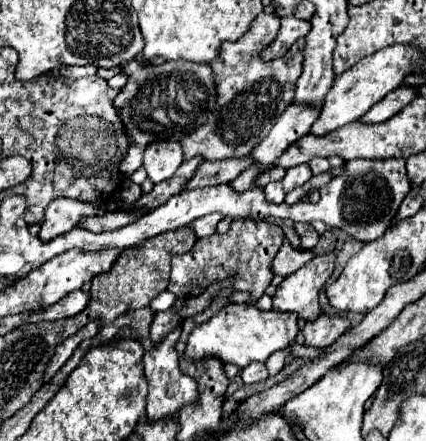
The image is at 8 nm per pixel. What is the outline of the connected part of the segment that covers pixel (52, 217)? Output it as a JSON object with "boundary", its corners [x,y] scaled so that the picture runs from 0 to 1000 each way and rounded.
{"boundary":[[[155,447],[127,451],[108,474],[108,501],[99,506],[99,524],[89,537],[94,546],[122,546],[127,537],[174,519],[192,492],[239,488],[244,478],[249,474],[239,460],[192,460]]]}

